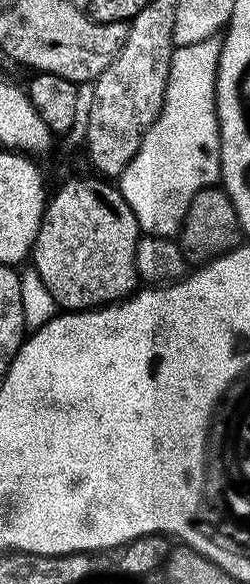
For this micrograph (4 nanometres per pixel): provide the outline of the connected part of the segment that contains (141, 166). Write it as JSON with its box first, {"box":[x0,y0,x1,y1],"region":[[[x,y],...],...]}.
{"box":[119,36,221,237],"region":[[[220,36],[203,39],[203,43],[178,45],[173,50],[171,71],[167,79],[167,95],[159,111],[159,119],[143,135],[143,143],[121,172],[119,188],[123,199],[135,211],[142,234],[151,237],[173,237],[187,215],[190,199],[199,191],[218,184],[221,175],[221,132],[217,122],[217,64],[221,54]]]}

